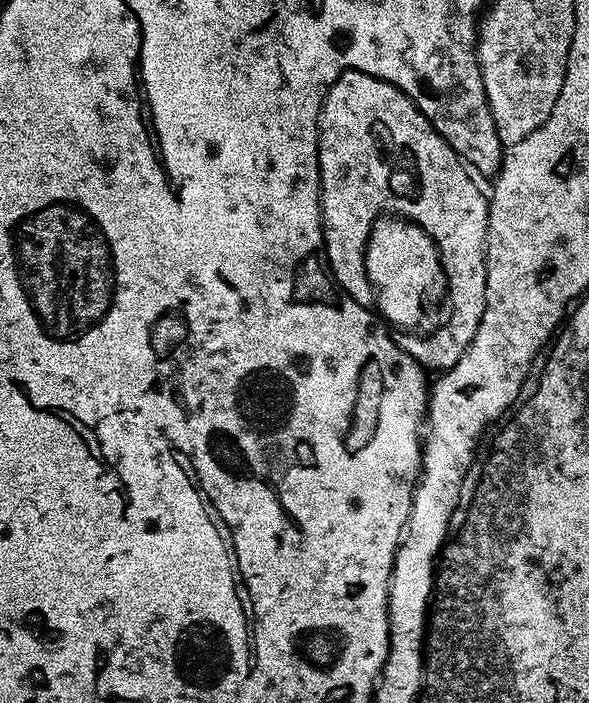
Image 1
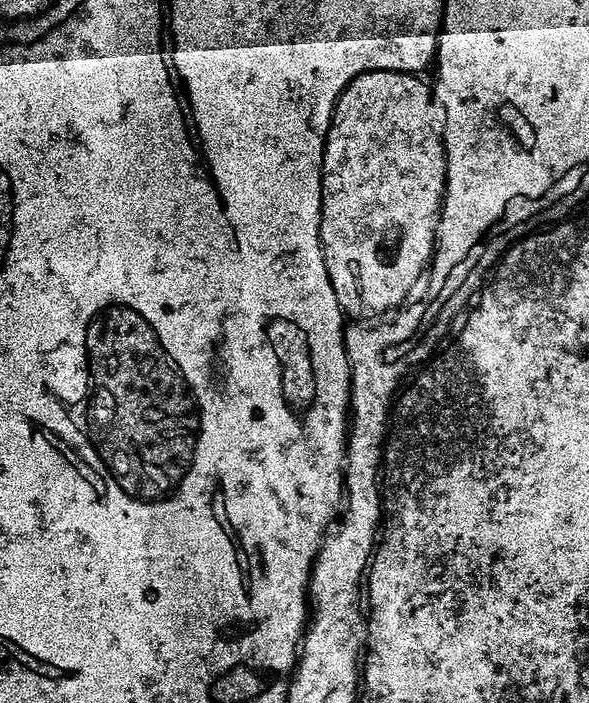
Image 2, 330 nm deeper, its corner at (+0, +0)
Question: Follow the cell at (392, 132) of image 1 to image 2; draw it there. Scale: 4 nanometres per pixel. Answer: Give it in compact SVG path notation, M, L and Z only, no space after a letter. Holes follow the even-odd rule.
M379 68L373 72L358 74L342 90L332 112L332 121L328 127L328 137L322 158L320 171L320 245L324 251L326 270L330 286L338 298L345 317L380 316L383 312L391 313L405 303L416 283L429 271L436 247L436 225L440 222L440 205L444 203L444 179L446 178L446 158L444 157L444 138L441 129L432 121L434 92L420 81L419 75L411 72L393 72L391 68Z

